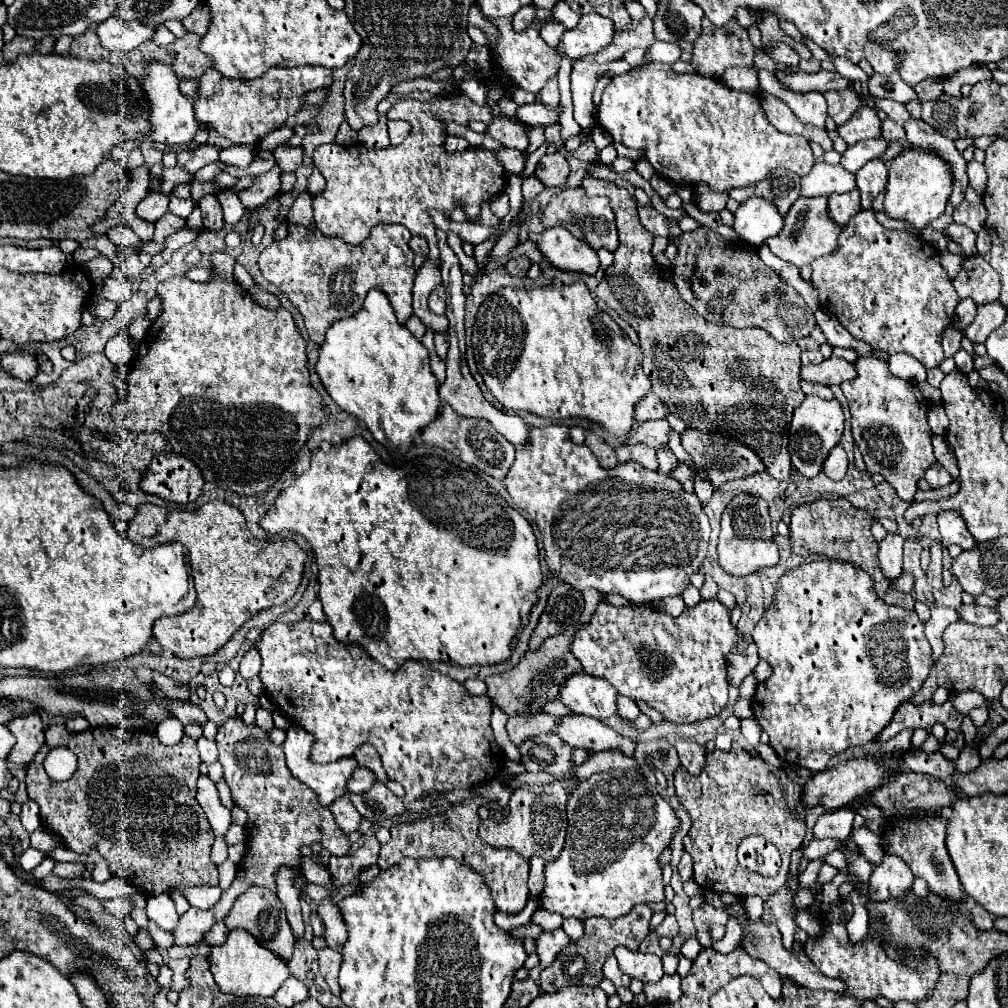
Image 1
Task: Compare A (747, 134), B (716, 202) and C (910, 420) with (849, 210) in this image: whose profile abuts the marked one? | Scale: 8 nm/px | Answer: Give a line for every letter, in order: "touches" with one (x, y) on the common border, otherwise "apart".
A: apart
B: apart
C: apart

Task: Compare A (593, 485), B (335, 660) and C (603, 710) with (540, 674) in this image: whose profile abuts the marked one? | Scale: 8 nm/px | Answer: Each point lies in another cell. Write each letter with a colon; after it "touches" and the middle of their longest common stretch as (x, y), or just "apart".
A: touches (594, 589)
B: touches (489, 700)
C: touches (565, 682)

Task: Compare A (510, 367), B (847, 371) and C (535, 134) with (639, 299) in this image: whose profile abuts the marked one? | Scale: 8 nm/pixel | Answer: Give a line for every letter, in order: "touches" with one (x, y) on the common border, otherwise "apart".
A: touches (642, 367)
B: touches (799, 373)
C: apart

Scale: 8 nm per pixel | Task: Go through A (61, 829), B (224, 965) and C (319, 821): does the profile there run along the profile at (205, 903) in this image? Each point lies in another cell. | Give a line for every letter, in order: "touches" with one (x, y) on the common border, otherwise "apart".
A: touches (198, 886)
B: apart
C: touches (210, 907)

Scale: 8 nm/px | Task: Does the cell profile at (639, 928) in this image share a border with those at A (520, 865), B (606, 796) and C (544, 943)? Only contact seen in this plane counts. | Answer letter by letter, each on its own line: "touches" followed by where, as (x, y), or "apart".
A: apart
B: touches (616, 917)
C: touches (557, 954)

